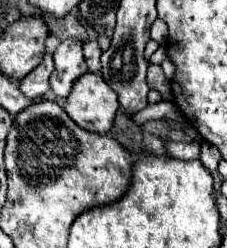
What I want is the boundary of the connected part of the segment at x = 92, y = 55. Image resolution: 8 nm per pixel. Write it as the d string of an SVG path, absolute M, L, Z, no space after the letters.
M96 40L84 42L84 58L88 62L90 72L100 72L100 54L102 54L102 50Z

